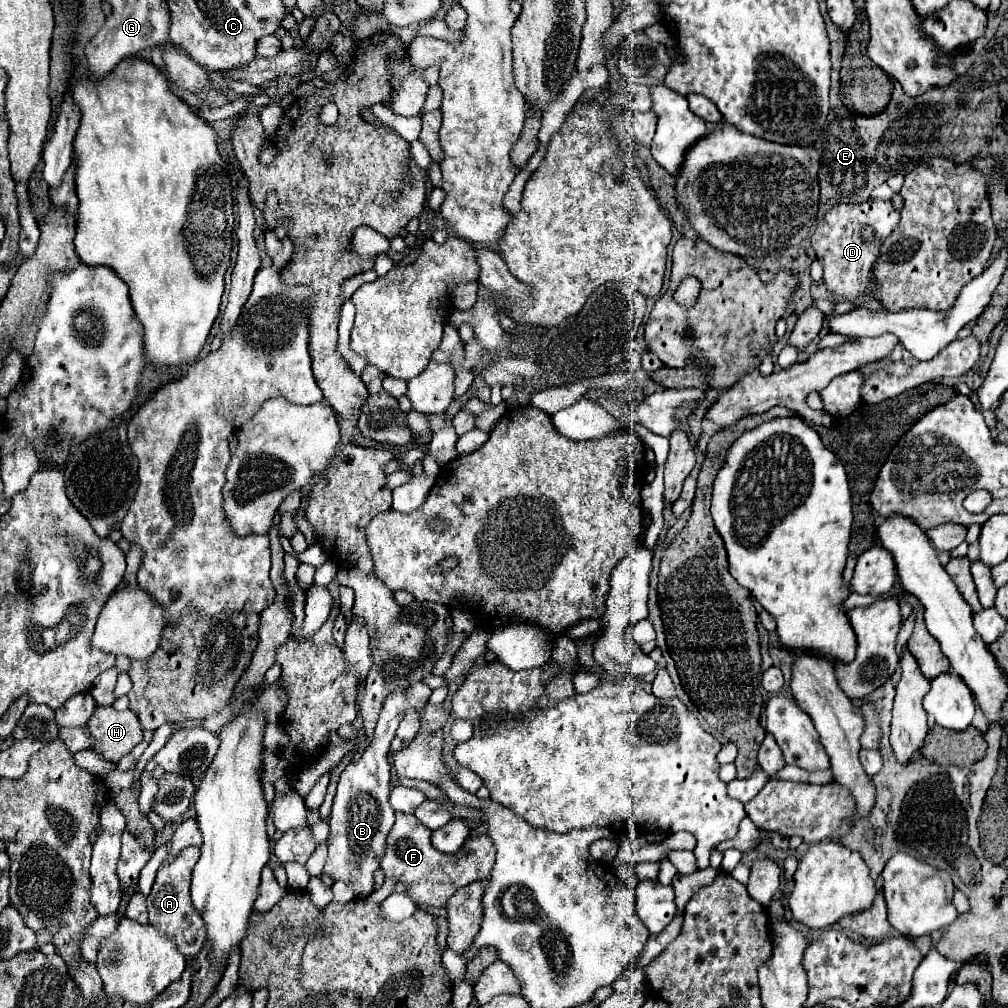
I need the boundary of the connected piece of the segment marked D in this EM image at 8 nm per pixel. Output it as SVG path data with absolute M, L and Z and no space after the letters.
M868 198L860 204L836 204L824 214L822 222L812 234L812 248L824 268L824 284L836 298L870 298L868 278L872 278L872 264L880 254L882 242L890 236L898 220L900 210L892 206L892 200L882 198Z

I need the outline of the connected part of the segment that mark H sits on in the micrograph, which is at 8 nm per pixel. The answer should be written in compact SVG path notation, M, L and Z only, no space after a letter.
M98 706L86 726L96 742L96 752L112 764L142 742L142 726L132 710L116 712L112 706Z

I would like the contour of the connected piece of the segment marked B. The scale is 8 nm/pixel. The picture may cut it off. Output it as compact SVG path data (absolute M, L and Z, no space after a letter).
M402 690L392 692L378 718L374 740L364 750L364 754L353 760L342 770L336 786L336 796L332 802L332 812L328 818L328 856L324 872L332 880L342 880L352 884L358 898L366 898L374 890L374 872L384 856L386 836L394 824L394 810L388 802L390 794L391 765L388 761L390 742L406 710L406 694Z

